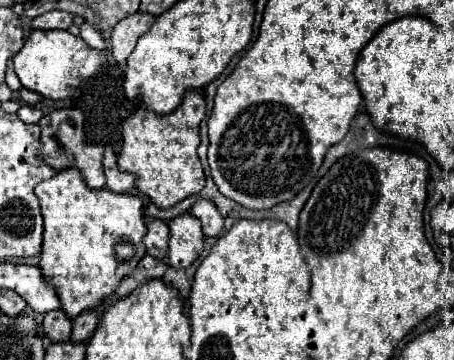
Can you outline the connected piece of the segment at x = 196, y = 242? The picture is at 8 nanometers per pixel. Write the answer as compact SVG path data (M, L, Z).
M181 214L169 222L169 266L187 268L203 252L205 234L199 220L191 214Z

